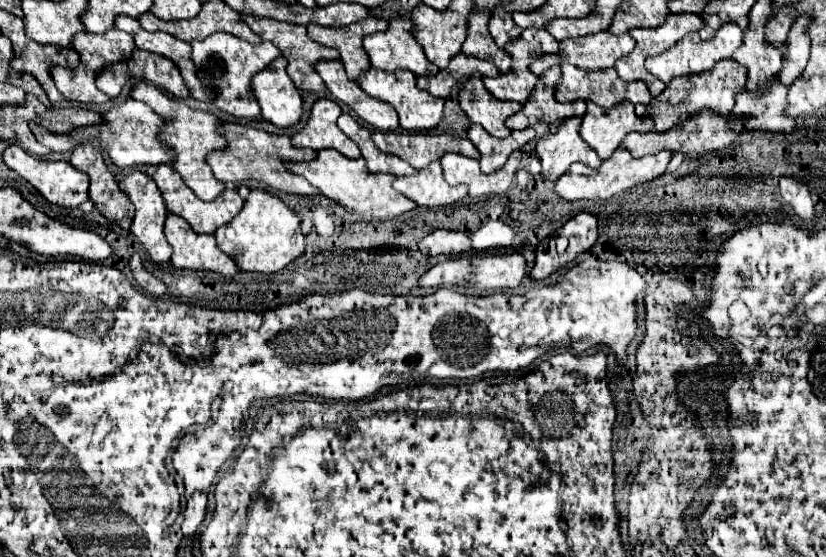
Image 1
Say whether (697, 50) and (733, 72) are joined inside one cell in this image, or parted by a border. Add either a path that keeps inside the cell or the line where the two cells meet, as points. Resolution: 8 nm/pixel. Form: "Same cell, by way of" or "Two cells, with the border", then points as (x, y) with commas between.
Two cells, with the border (666, 84), (669, 84), (671, 79), (678, 76), (710, 71), (711, 67), (721, 62), (721, 59), (733, 57)

